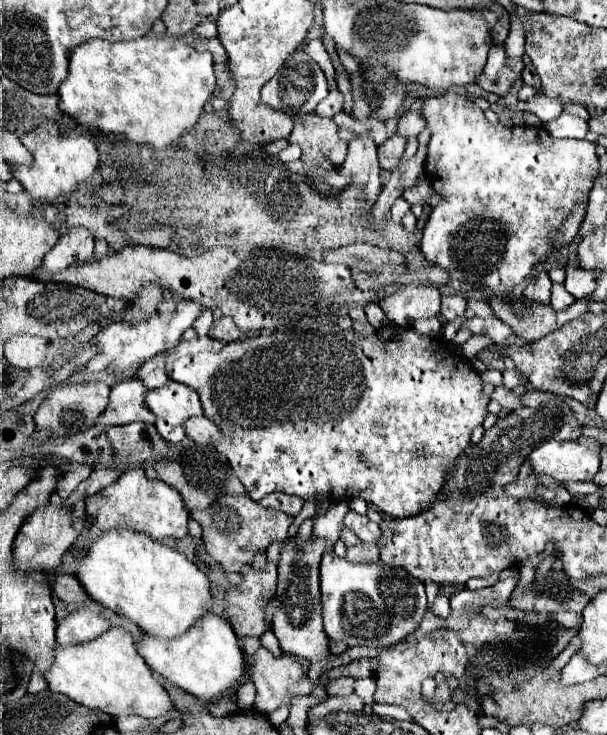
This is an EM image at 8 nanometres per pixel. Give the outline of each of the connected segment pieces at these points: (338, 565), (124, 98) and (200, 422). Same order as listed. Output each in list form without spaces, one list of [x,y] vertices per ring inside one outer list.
[[[325,551],[321,559],[321,603],[323,623],[329,639],[345,641],[349,647],[389,647],[419,627],[427,611],[425,587],[401,567],[377,563],[351,563]]]
[[[145,35],[135,41],[105,41],[91,39],[71,51],[69,75],[59,87],[59,109],[87,127],[97,127],[105,133],[125,135],[131,141],[163,149],[175,143],[191,129],[207,99],[215,91],[213,61],[207,51],[199,53],[191,45],[171,35]]]
[[[193,417],[185,421],[185,433],[189,439],[193,439],[197,445],[213,445],[221,439],[221,433],[217,425],[207,417]]]

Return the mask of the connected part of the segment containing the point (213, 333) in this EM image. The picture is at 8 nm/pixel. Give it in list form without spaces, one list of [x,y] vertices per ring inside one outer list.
[[[221,317],[209,331],[209,337],[223,341],[223,343],[233,343],[245,337],[245,333],[241,329],[237,329],[237,325],[229,319],[229,317]]]

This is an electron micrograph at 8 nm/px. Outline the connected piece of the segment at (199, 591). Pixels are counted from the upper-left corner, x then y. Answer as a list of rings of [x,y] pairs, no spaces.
[[[113,529],[85,545],[83,559],[77,561],[75,577],[85,593],[99,605],[125,615],[145,633],[173,639],[187,631],[211,603],[207,575],[177,549],[149,539],[149,535]]]

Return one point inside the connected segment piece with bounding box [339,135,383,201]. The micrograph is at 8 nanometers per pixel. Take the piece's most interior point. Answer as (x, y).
(361, 163)

